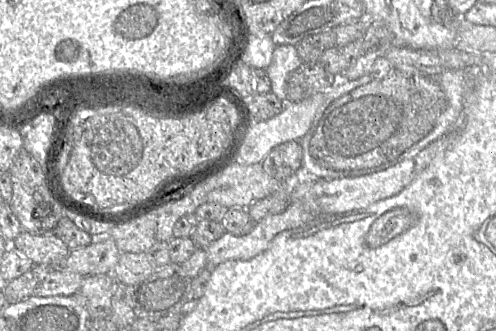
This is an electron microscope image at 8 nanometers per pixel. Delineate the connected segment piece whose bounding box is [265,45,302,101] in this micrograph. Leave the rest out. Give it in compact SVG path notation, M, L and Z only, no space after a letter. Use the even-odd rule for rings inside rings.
M294 45L276 46L272 61L265 69L271 81L271 91L281 100L286 100L288 75L302 64Z

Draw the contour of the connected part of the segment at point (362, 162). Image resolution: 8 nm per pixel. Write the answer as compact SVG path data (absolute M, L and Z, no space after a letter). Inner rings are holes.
M393 69L387 77L371 80L328 106L310 142L310 154L317 164L332 170L360 170L381 165L395 160L431 133L446 108L446 95L434 78L420 72Z

